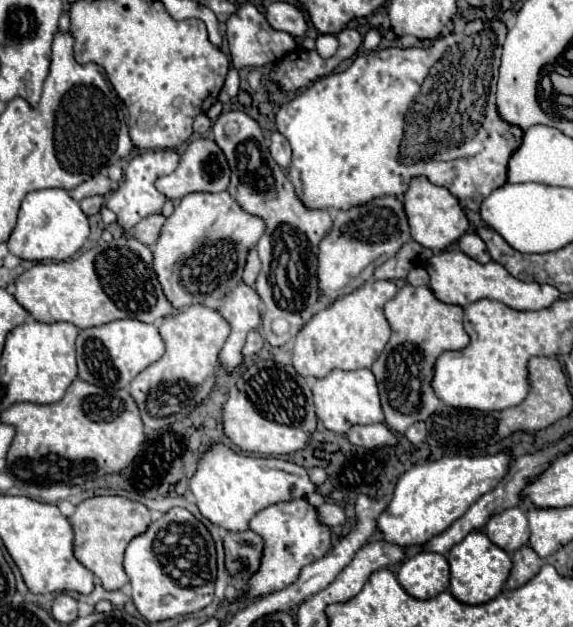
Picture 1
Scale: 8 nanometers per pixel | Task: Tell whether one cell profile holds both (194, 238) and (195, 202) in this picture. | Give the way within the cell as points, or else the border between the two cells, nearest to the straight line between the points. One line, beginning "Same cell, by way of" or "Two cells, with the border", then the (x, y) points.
Same cell, by way of (200, 220)

